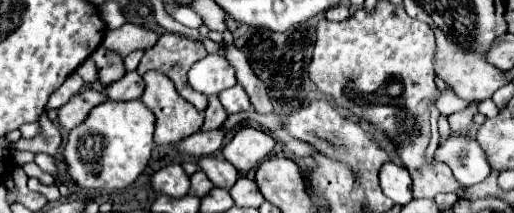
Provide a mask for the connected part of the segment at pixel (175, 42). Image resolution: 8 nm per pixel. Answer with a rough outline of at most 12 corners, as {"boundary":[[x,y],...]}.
{"boundary":[[164,33],[136,71],[166,73],[198,111],[208,97],[190,87],[190,67],[208,53],[200,41]]}

